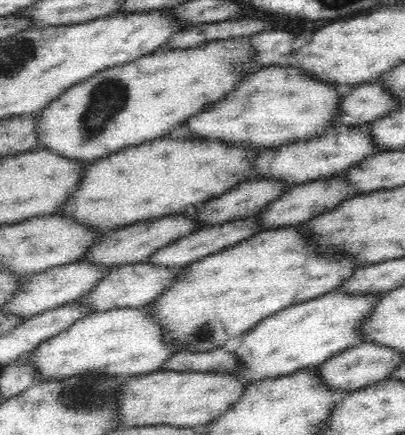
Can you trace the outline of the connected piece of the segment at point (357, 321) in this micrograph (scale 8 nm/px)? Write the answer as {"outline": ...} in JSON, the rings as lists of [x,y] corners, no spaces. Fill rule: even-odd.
{"outline":[[[337,290],[282,309],[260,321],[245,335],[243,343],[234,352],[240,365],[229,375],[243,380],[245,385],[261,379],[287,377],[301,369],[319,366],[353,346],[362,345],[363,323],[377,307],[377,297],[379,294],[347,294]]]}

